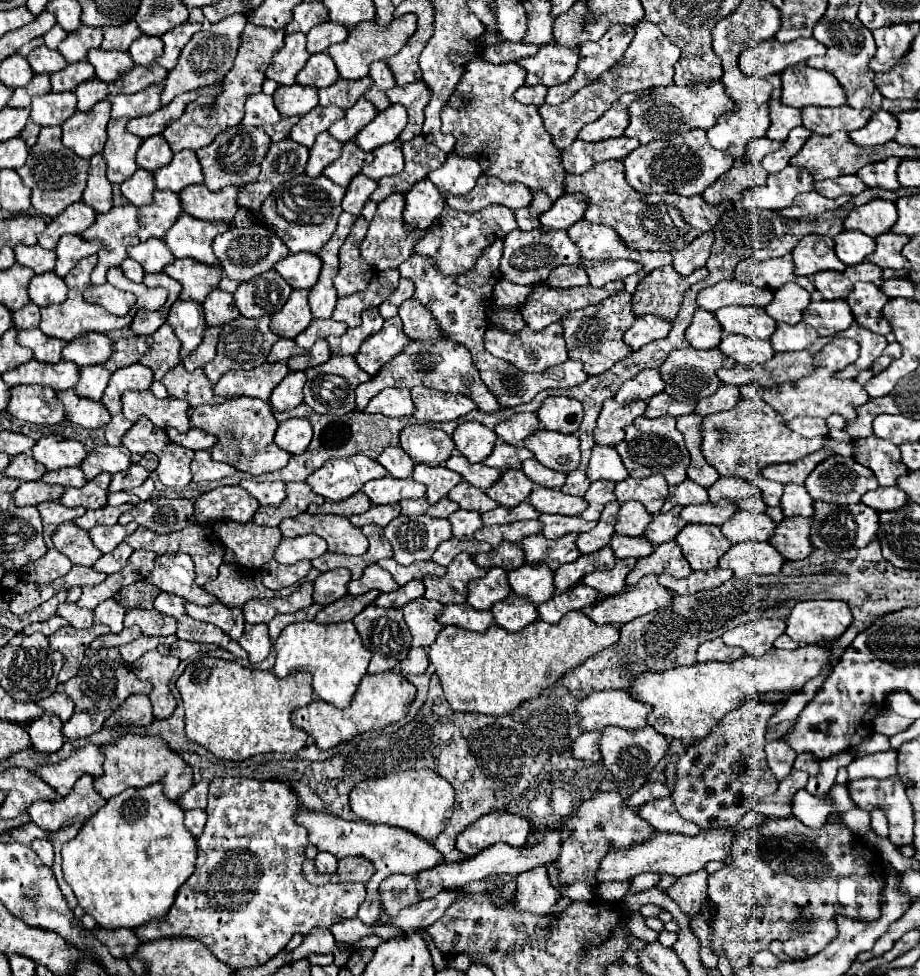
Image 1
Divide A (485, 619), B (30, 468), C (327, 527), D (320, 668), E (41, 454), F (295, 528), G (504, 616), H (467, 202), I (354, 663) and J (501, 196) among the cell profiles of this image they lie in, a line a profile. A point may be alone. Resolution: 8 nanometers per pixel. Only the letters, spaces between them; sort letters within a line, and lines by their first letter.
A
B
C F
D I
E
G
H J

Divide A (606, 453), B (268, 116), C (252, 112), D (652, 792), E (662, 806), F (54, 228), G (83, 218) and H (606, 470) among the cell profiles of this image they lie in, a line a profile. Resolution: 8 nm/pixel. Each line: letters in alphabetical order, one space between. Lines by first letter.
A H
B C
D
E
F G

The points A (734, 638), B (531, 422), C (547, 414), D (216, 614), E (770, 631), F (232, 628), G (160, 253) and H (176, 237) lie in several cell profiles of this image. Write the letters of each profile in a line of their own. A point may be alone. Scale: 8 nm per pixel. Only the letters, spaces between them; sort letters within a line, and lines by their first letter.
A E
B
C
D F
G
H

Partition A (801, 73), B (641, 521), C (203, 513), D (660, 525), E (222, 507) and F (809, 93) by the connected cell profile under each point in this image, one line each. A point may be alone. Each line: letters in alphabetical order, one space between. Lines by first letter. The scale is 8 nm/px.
A F
B
C E
D

